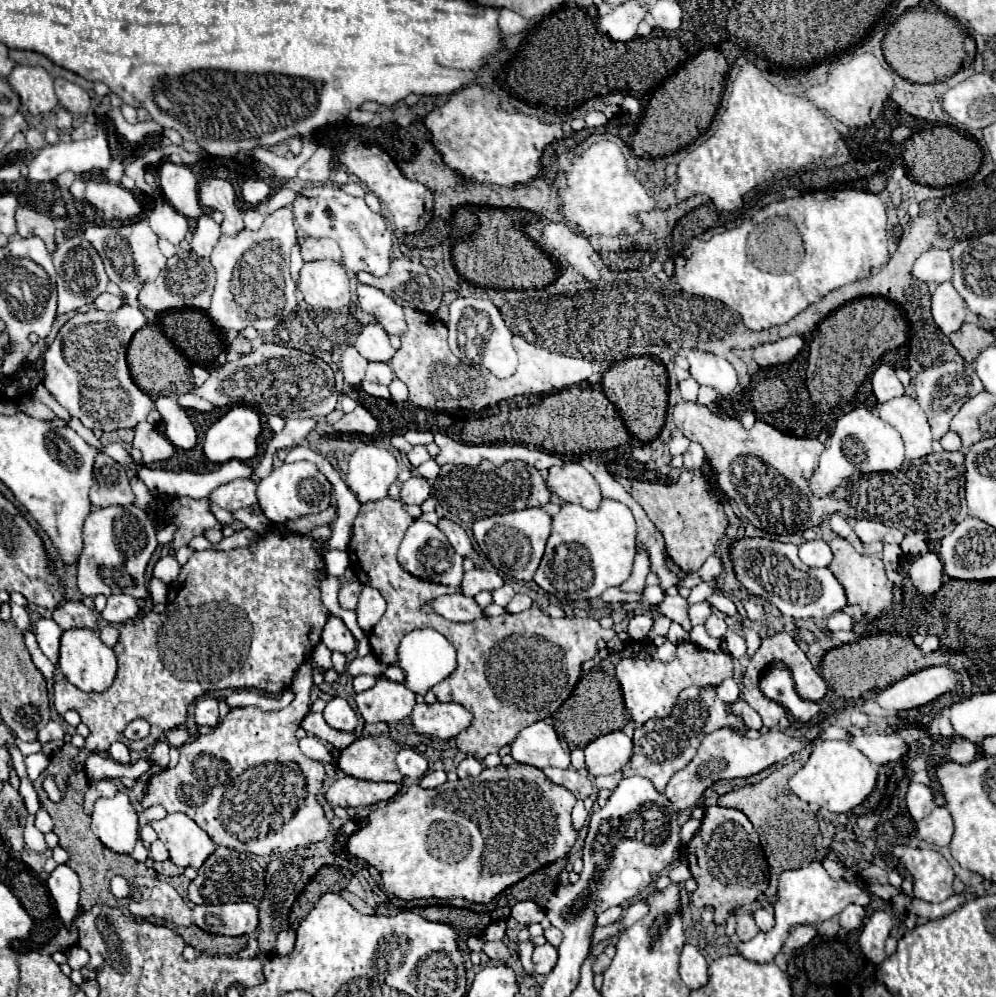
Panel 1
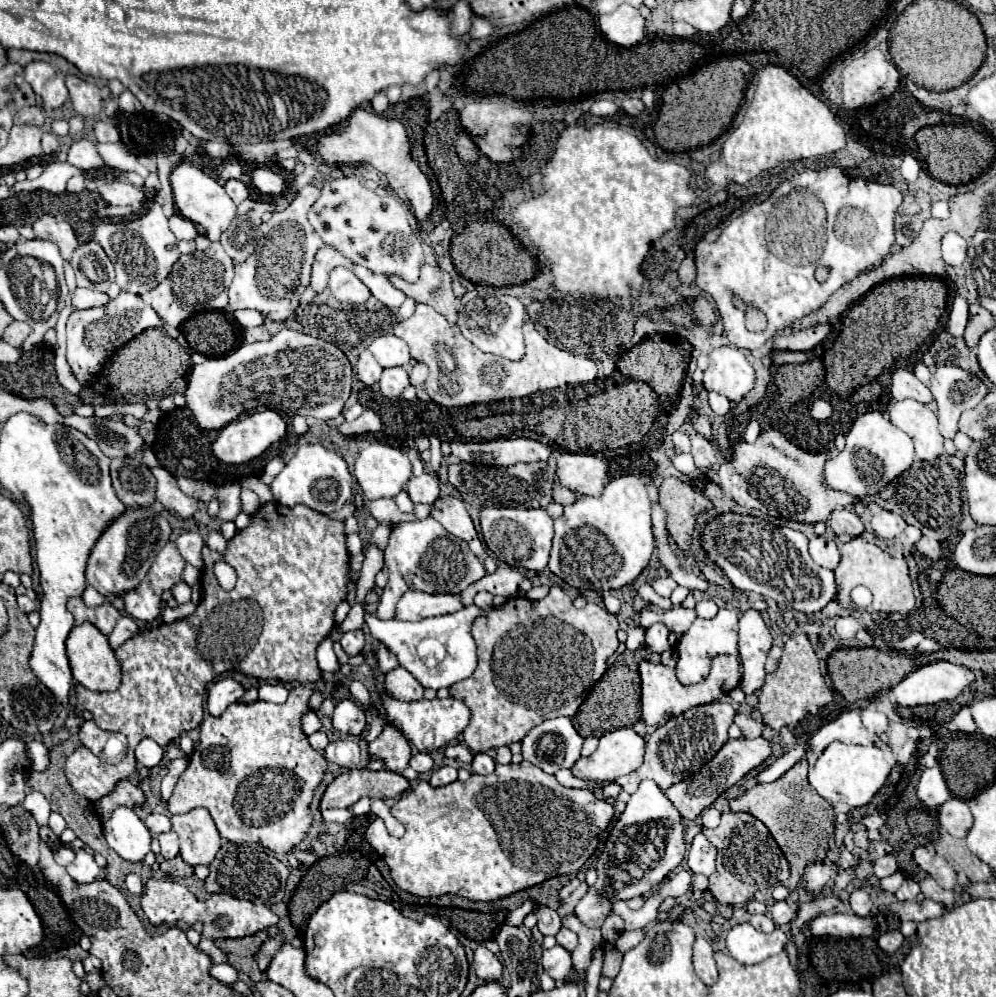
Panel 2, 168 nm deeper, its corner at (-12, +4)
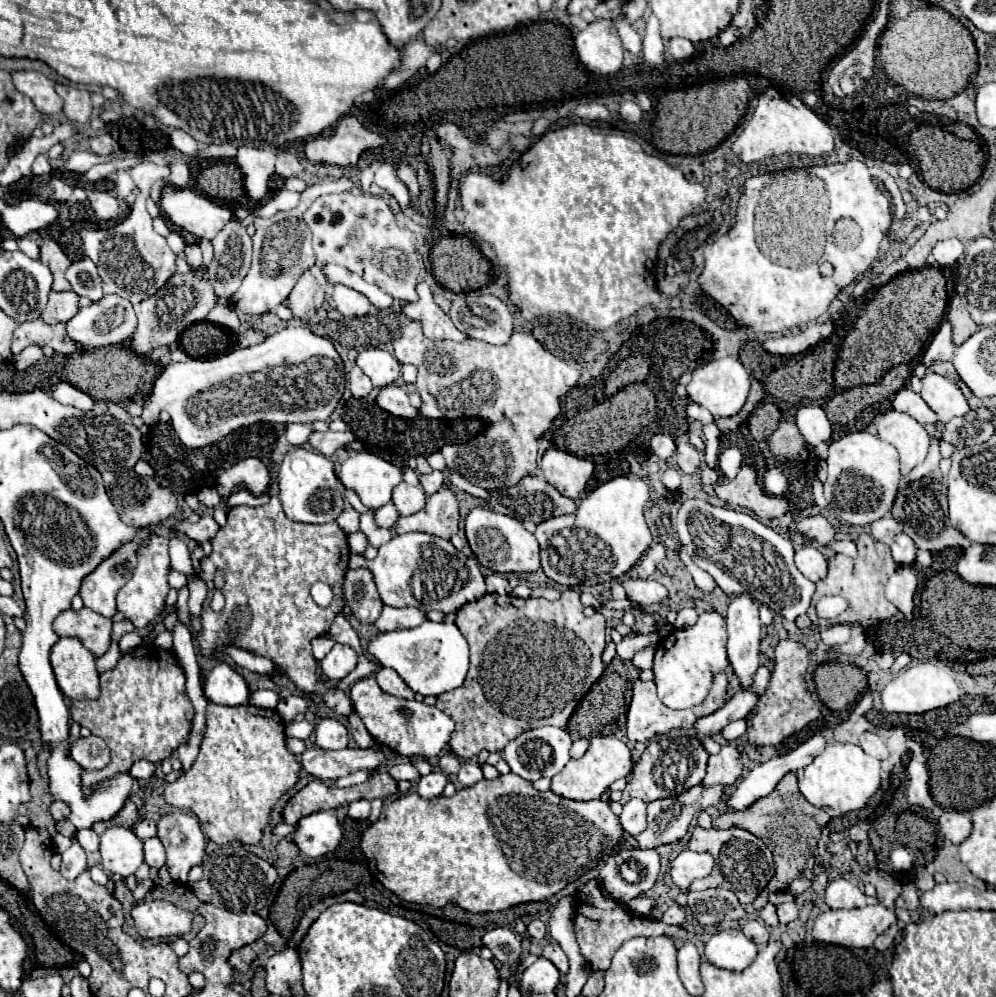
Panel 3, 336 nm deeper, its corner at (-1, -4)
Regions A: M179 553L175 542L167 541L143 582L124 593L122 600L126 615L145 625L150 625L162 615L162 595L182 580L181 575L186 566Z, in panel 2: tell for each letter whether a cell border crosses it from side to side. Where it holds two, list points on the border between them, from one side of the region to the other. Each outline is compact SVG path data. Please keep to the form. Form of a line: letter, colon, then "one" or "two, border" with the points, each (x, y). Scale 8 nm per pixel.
A: one

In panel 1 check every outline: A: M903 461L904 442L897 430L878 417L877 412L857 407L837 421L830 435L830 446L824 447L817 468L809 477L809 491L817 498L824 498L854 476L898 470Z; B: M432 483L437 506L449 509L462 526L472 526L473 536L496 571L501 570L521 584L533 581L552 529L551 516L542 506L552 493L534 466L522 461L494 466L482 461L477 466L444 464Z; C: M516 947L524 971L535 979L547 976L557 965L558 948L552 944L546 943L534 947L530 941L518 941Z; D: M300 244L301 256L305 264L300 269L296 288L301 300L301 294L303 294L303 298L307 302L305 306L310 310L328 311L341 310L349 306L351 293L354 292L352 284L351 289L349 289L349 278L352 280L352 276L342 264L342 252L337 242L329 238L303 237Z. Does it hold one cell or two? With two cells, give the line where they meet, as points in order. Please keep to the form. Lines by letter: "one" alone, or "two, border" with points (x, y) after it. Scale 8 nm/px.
A: one
B: two, border (541, 507), (527, 507), (507, 513), (482, 517), (471, 525)
C: two, border (534, 947), (531, 960), (534, 971), (539, 977)
D: two, border (305, 263), (317, 259), (332, 259), (341, 263)

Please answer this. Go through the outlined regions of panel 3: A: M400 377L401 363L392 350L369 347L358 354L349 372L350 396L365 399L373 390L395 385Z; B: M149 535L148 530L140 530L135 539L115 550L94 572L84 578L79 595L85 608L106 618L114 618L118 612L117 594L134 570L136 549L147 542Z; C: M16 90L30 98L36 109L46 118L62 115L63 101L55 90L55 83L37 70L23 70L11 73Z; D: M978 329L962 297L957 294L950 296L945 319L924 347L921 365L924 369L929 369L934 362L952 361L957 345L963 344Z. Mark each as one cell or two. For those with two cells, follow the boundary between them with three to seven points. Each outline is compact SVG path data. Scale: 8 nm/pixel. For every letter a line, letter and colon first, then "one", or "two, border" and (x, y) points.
A: two, border (355, 365), (369, 379), (374, 389)
B: one
C: one
D: two, border (945, 319), (950, 326), (951, 339), (956, 345)

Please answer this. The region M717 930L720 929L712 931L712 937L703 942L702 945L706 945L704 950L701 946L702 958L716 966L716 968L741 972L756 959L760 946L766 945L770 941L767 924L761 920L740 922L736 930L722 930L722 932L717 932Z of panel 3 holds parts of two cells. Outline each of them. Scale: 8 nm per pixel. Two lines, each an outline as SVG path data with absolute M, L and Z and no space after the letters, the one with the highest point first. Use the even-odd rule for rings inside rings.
M747 920L740 922L739 927L746 938L753 940L758 946L766 945L770 941L767 924L761 920Z
M740 927L736 930L712 931L712 937L701 946L702 958L716 968L741 972L756 959L760 946L744 936Z

